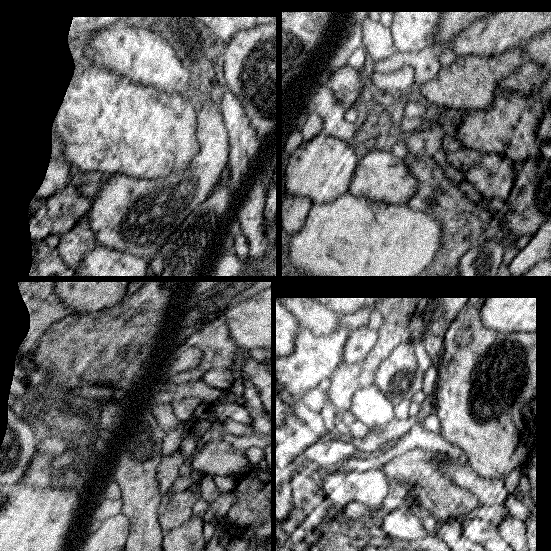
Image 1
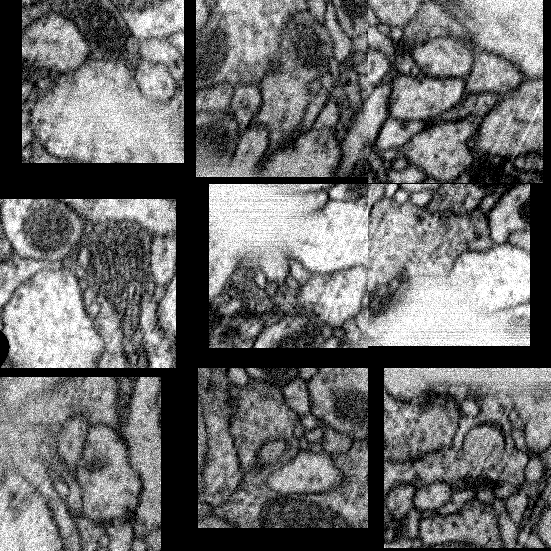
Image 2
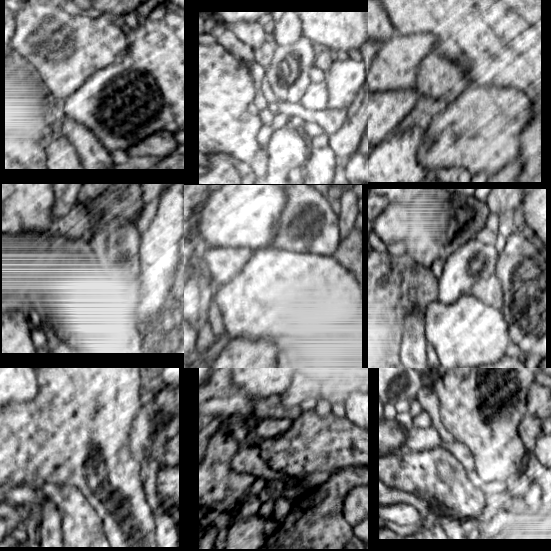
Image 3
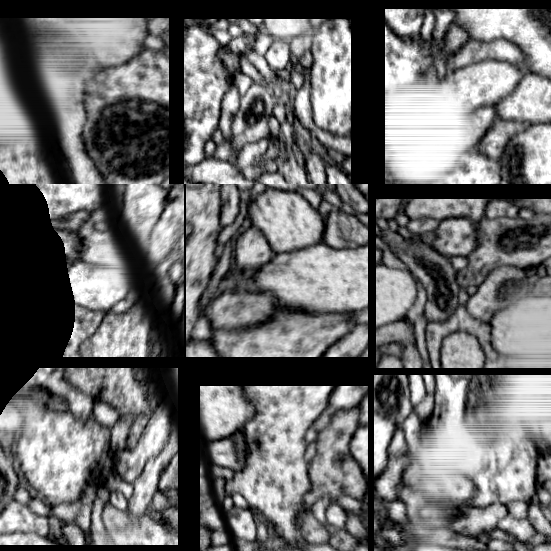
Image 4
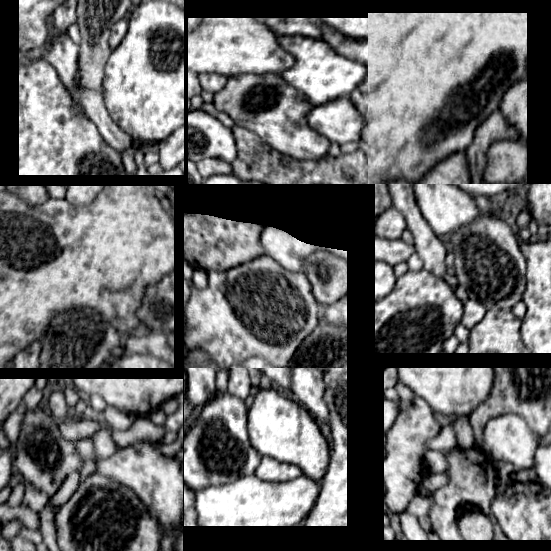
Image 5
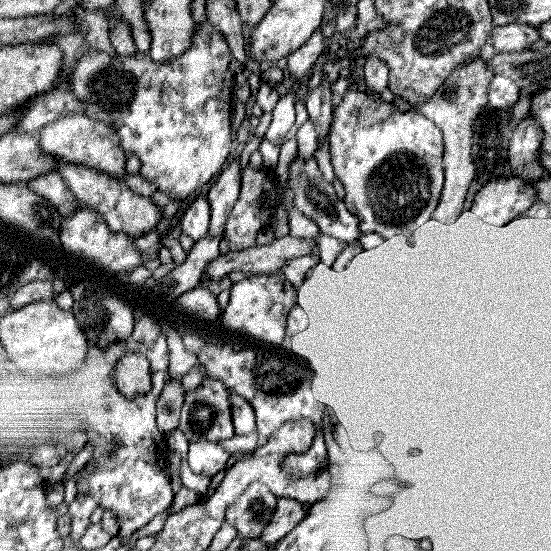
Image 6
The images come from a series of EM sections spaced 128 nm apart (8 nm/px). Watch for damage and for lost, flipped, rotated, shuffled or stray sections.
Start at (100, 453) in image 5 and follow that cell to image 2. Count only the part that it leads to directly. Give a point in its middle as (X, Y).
(342, 44)

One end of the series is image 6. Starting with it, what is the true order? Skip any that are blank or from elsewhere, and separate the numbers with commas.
6, 4, 1, 3, 2, 5

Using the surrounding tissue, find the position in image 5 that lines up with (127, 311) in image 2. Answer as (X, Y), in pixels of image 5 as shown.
(91, 37)

